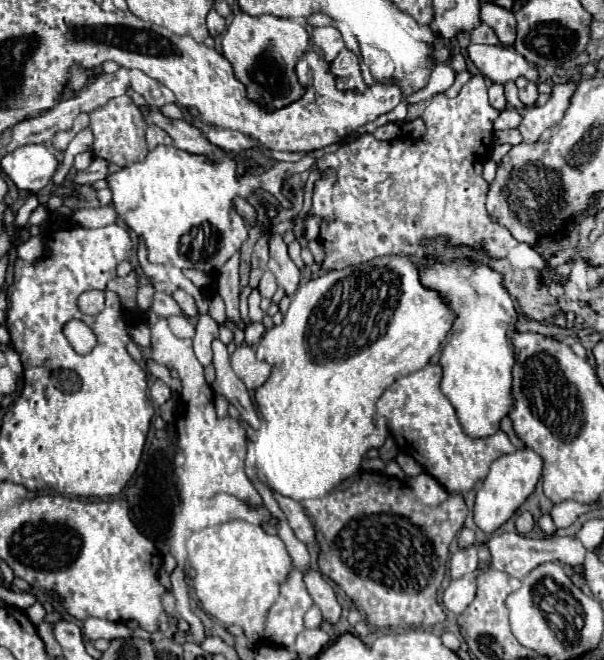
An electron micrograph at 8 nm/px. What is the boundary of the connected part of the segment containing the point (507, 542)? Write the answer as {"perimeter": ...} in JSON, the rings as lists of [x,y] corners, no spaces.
{"perimeter":[[[506,531],[500,535],[494,535],[488,539],[488,551],[490,551],[490,567],[504,571],[516,579],[522,579],[526,573],[530,573],[534,567],[548,563],[548,561],[562,561],[566,565],[578,565],[580,553],[586,553],[584,545],[576,537],[546,537],[546,539],[530,539],[516,531]]]}

